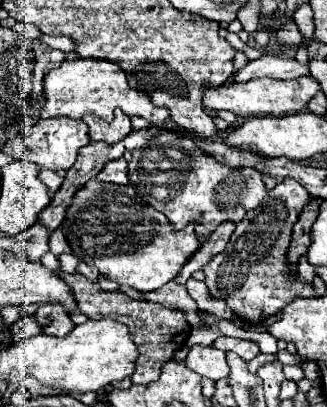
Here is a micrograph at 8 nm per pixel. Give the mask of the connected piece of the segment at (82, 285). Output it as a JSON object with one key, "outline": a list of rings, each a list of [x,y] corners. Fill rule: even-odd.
{"outline":[[[59,271],[59,275],[73,289],[79,311],[83,315],[87,315],[89,319],[113,319],[113,321],[119,321],[129,327],[131,337],[133,337],[135,345],[139,347],[137,367],[131,377],[133,383],[157,381],[163,363],[173,359],[175,351],[183,347],[183,343],[187,341],[187,337],[191,333],[191,327],[185,321],[185,313],[181,309],[171,309],[171,307],[165,307],[159,303],[149,303],[145,299],[131,299],[131,297],[123,295],[121,291],[103,291],[97,283],[91,283],[83,275],[69,275],[63,271]],[[183,333],[185,333],[185,339],[181,339]]]}

